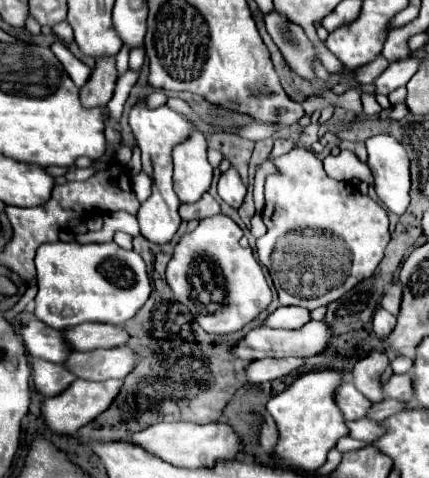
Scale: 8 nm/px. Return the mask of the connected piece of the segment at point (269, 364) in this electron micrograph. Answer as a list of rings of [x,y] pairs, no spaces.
[[[285,357],[285,359],[257,359],[249,365],[247,377],[251,383],[263,383],[263,381],[273,381],[277,377],[289,375],[291,371],[303,367],[303,359],[299,357]]]

